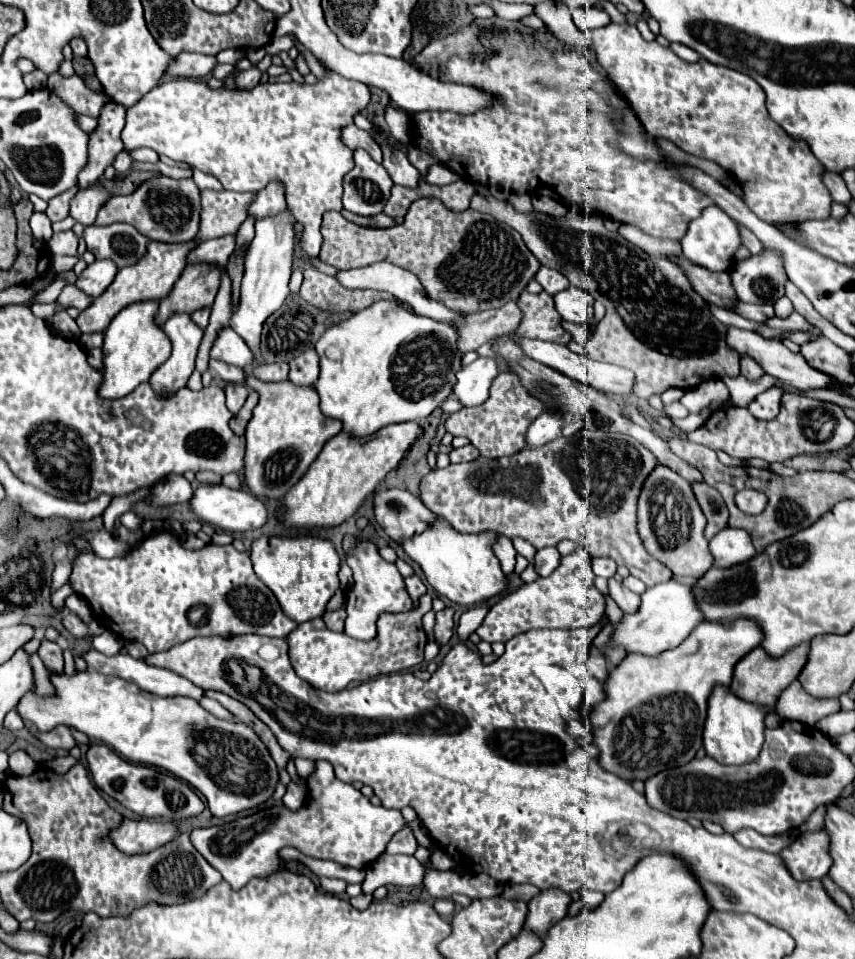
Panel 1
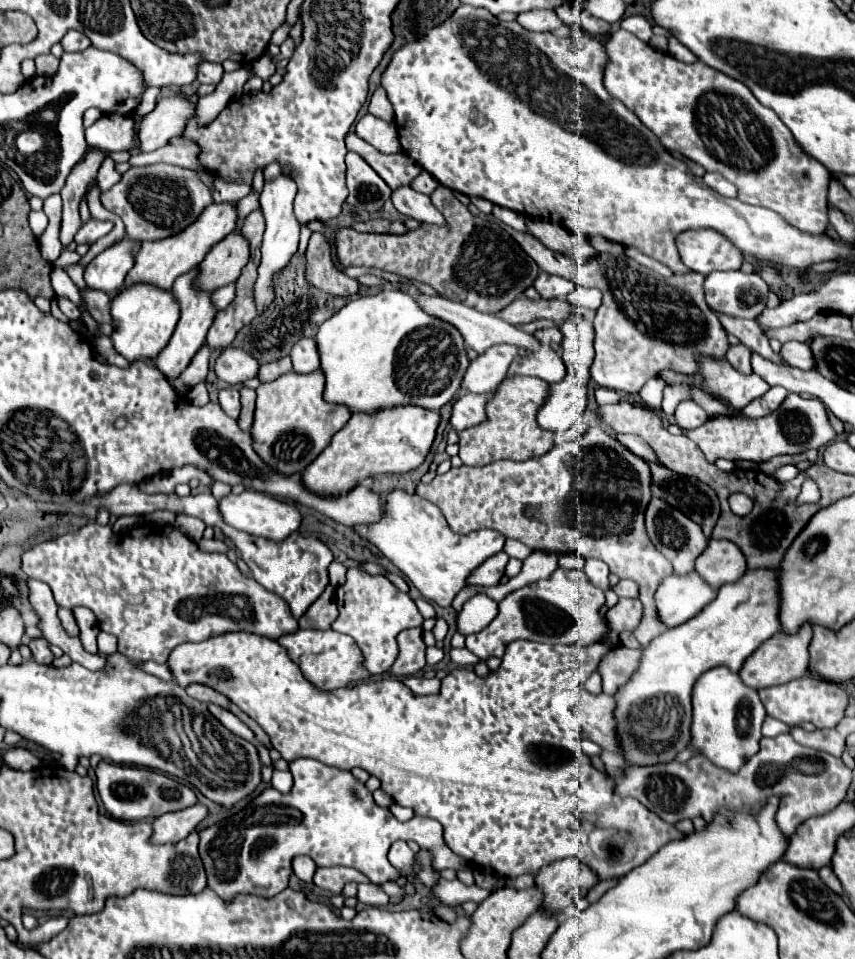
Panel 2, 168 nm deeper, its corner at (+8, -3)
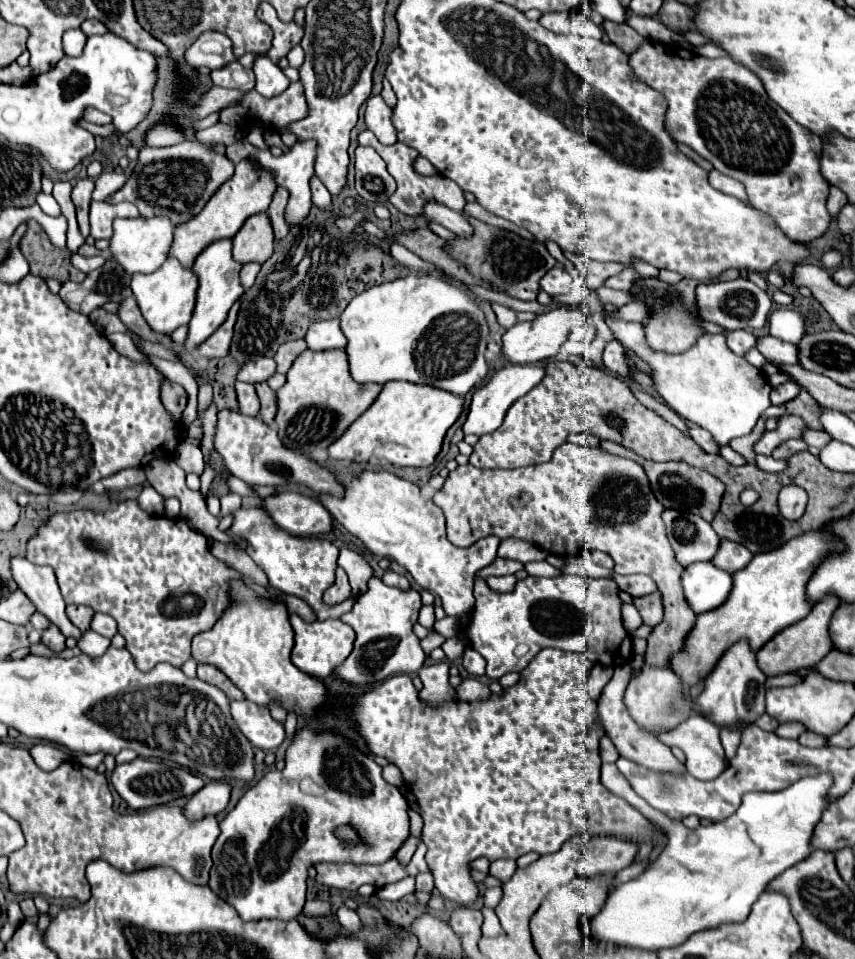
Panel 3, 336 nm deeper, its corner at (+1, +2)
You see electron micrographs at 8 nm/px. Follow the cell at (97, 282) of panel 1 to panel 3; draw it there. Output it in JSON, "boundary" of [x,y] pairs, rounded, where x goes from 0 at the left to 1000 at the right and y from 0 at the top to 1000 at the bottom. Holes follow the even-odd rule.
{"boundary":[[[192,225],[182,227],[152,227],[152,229],[136,229],[133,231],[133,244],[129,248],[126,265],[129,269],[143,277],[147,286],[171,286],[182,279],[196,269],[196,259],[201,252],[201,240],[204,234],[199,229],[192,229]]]}

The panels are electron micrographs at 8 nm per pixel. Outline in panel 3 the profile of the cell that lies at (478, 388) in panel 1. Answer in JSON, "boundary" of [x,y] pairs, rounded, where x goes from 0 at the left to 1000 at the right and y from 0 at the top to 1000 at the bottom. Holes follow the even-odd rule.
{"boundary":[[[653,321],[639,327],[632,327],[622,336],[608,336],[589,346],[587,350],[587,367],[592,380],[625,380],[632,375],[641,375],[648,369],[653,369],[653,363],[664,352],[664,346],[674,340],[683,340],[688,336],[688,321]]]}

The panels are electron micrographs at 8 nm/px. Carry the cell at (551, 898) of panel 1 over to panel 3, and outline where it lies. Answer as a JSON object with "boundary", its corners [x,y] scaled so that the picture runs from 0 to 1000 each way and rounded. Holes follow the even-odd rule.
{"boundary":[[[713,872],[690,874],[683,878],[674,903],[674,913],[695,916],[720,911],[727,905],[737,903],[746,888],[744,880],[735,880],[732,876],[720,876]]]}

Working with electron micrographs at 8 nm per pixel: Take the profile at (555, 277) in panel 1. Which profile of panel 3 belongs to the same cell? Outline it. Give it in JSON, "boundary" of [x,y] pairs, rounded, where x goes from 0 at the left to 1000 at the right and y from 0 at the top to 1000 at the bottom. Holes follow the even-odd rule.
{"boundary":[[[648,277],[632,292],[632,300],[636,304],[641,304],[643,309],[662,307],[662,304],[667,304],[667,298],[669,298],[669,288],[657,277]]]}

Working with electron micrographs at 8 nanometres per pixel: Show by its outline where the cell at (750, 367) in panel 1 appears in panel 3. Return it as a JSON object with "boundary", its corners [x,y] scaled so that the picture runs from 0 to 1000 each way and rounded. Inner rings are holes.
{"boundary":[[[856,344],[856,346],[849,348],[849,352],[851,352],[854,365],[863,371],[870,371],[884,359],[884,350],[875,344]]]}

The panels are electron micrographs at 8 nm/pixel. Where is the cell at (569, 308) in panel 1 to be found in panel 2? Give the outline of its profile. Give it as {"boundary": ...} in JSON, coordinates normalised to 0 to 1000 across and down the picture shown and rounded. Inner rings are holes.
{"boundary":[[[668,331],[663,333],[658,339],[656,339],[656,345],[658,345],[658,358],[656,358],[656,374],[663,383],[663,391],[658,397],[644,401],[644,410],[637,418],[637,422],[633,424],[630,433],[628,433],[628,439],[635,447],[640,449],[661,449],[665,447],[673,439],[680,437],[682,429],[684,429],[684,422],[687,422],[687,399],[689,399],[689,383],[694,379],[694,351],[696,351],[696,345],[694,345],[694,339],[687,337],[684,333],[680,331]]]}

